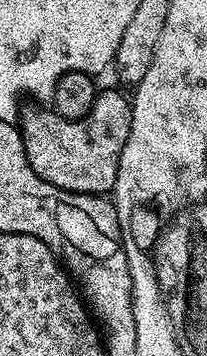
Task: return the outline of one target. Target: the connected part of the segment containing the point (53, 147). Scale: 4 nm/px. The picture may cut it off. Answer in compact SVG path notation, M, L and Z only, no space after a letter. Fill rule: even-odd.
M100 89L92 110L81 119L65 119L54 109L27 110L21 114L21 133L25 156L49 184L74 194L107 196L114 191L121 148L131 131L131 103L119 90Z

